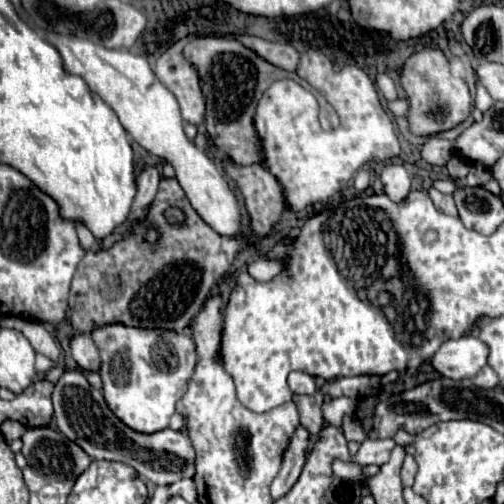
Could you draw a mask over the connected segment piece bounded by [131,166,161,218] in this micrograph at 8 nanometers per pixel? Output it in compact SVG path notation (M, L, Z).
M145 166L143 172L139 174L139 182L137 182L139 190L137 190L133 212L131 212L133 218L143 216L143 212L153 202L157 190L159 190L159 182L161 182L161 172L157 170L157 166Z

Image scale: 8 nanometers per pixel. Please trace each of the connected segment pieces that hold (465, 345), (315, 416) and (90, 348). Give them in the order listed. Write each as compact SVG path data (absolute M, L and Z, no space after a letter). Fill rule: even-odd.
M477 336L447 340L435 352L431 364L445 378L473 378L487 364L487 346Z
M293 396L297 408L299 408L299 416L301 416L301 426L317 436L325 424L325 418L323 418L323 412L321 408L315 404L313 396Z
M75 336L71 340L71 354L73 354L73 360L79 364L81 370L99 372L101 356L99 356L91 336Z

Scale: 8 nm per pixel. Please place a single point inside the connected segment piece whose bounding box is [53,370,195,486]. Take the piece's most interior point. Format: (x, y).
(80, 412)

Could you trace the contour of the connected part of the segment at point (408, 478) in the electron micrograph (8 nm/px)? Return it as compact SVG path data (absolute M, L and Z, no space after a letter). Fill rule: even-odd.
M407 456L403 462L403 470L401 470L401 478L403 478L403 486L413 486L417 474L417 462L413 456Z

